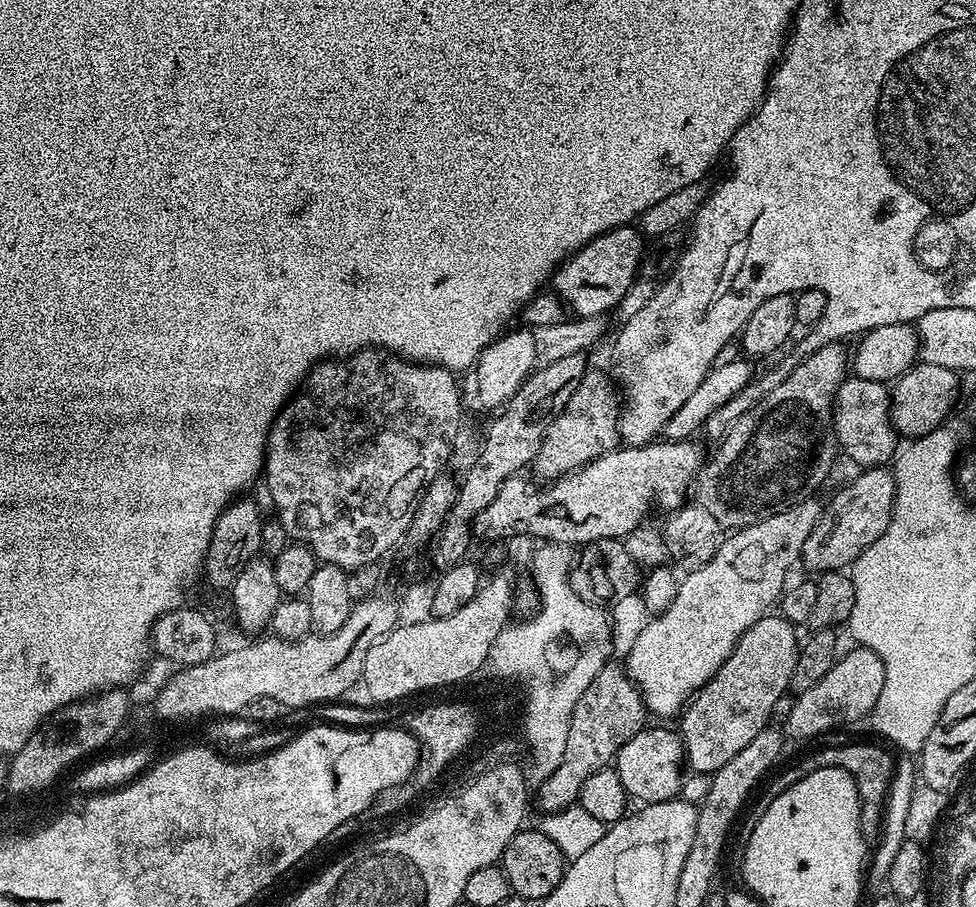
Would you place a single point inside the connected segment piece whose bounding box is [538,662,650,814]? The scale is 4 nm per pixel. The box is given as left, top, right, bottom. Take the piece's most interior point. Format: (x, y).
(611, 710)

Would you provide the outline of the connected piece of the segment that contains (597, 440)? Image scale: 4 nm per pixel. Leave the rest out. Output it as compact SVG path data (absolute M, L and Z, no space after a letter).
M589 367L578 382L578 390L570 394L570 402L566 402L566 406L552 417L552 424L544 431L540 449L536 452L534 469L538 475L548 476L544 478L567 476L602 454L621 447L622 397L613 377L605 369L604 372L600 368Z

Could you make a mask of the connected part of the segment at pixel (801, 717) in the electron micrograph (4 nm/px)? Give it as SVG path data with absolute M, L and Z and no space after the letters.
M853 647L853 652L848 652L839 657L832 669L824 675L822 682L814 682L810 690L799 693L795 697L792 709L788 712L788 732L796 740L808 740L811 736L820 736L823 732L828 732L831 728L836 728L839 724L852 724L855 720L867 717L874 710L878 702L878 694L882 694L882 682L886 682L886 670L882 666L882 658L874 654L874 650L869 648Z

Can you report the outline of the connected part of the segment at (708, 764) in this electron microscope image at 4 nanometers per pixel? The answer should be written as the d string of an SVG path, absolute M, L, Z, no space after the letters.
M765 614L742 634L726 662L693 695L679 717L678 731L684 741L684 758L689 769L714 774L734 754L750 746L763 728L769 727L776 703L789 691L796 665L797 625L779 614Z

